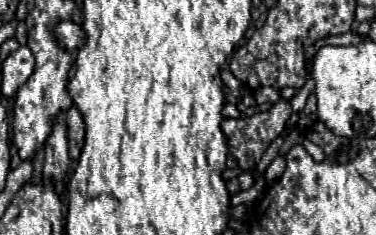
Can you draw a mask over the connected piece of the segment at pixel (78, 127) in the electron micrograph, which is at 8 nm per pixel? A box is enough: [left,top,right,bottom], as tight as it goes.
[66,105,84,159]

